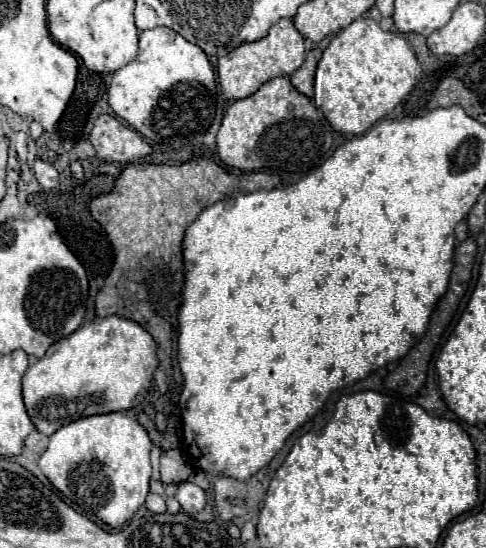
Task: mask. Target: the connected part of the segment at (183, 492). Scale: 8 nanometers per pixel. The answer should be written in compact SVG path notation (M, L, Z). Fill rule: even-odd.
M181 482L179 488L177 488L177 496L175 496L181 504L181 508L187 512L187 514L195 514L195 512L201 512L207 504L207 494L197 486L197 484L191 484L191 482Z

